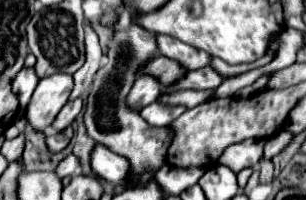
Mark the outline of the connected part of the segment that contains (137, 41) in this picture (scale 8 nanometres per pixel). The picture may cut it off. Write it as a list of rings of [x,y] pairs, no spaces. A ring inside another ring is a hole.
[[[132,24],[126,30],[116,30],[114,38],[108,44],[104,64],[96,72],[96,78],[90,86],[90,94],[86,100],[86,112],[84,112],[84,124],[88,130],[88,136],[102,146],[108,146],[112,152],[126,156],[132,164],[130,180],[136,178],[136,174],[142,172],[140,180],[134,184],[146,182],[152,172],[156,172],[166,162],[166,150],[172,142],[172,128],[154,128],[150,126],[138,110],[132,110],[126,104],[126,96],[134,84],[134,80],[140,76],[140,70],[144,68],[144,62],[148,58],[154,58],[158,54],[156,50],[156,36],[148,30],[144,30],[138,24]]]

